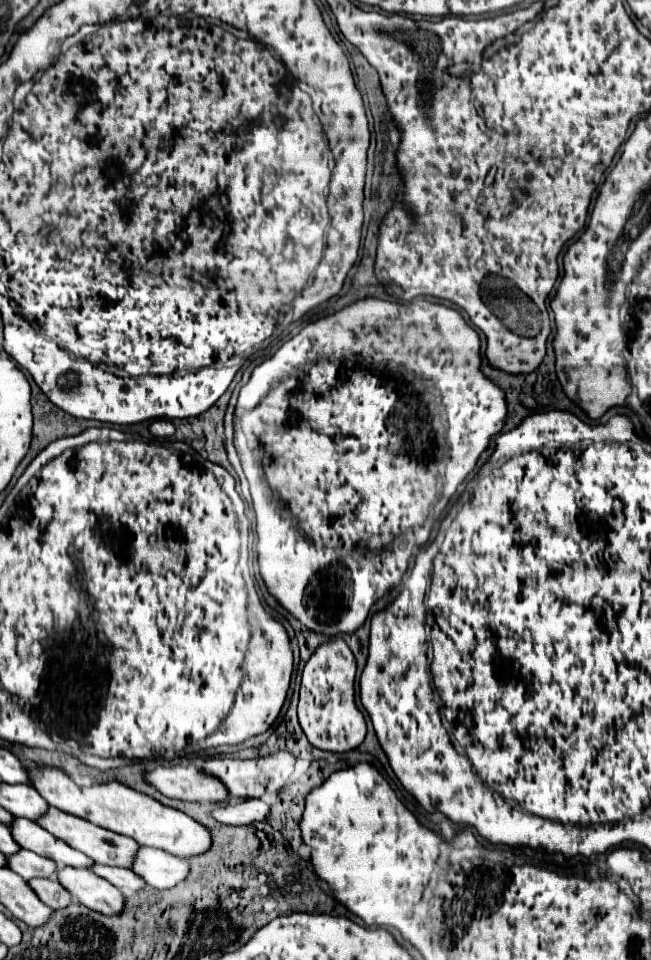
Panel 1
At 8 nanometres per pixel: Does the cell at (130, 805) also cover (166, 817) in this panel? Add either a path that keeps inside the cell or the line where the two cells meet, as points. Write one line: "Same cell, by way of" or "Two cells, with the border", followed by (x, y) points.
Same cell, by way of (149, 821)

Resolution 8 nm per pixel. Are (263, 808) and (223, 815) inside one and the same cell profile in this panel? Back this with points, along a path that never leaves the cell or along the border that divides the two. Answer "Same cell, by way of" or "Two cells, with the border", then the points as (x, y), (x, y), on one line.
Same cell, by way of (243, 811)

